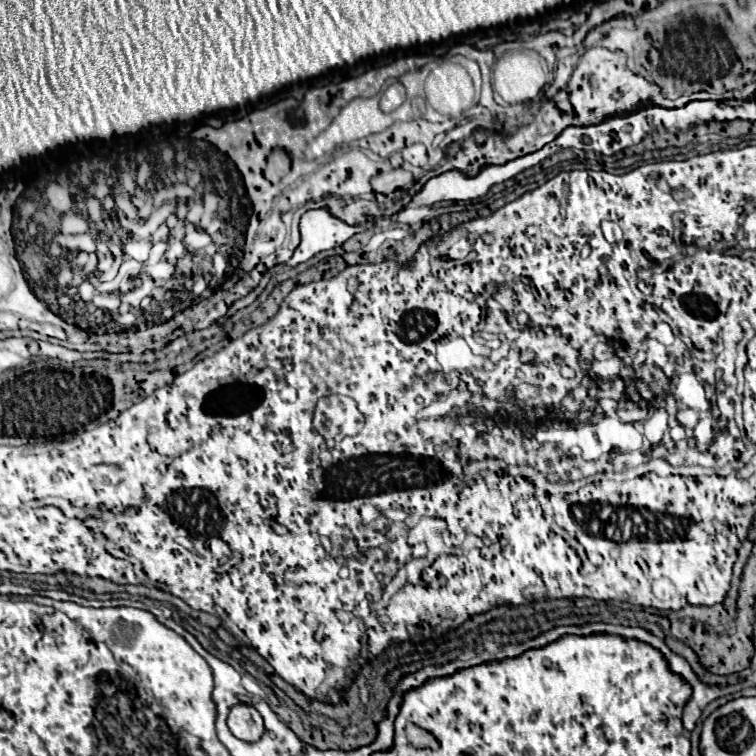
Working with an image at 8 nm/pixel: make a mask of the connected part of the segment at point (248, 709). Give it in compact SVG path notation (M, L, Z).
M238 703L230 709L226 725L242 741L258 741L264 733L264 721L260 713L246 703Z

